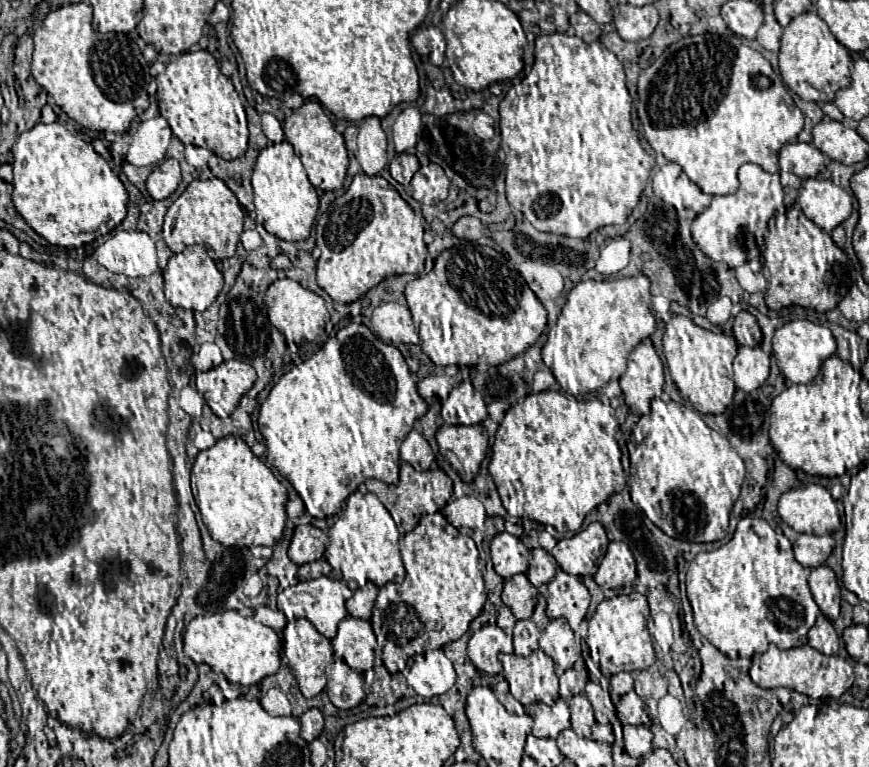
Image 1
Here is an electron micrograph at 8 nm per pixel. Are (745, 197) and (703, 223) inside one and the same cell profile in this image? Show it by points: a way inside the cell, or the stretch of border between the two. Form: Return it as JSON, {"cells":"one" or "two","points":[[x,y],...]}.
{"cells":"one","points":[[724,203]]}

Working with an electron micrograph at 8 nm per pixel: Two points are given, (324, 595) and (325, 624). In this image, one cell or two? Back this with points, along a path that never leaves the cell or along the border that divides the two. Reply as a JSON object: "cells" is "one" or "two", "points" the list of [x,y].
{"cells":"one","points":[[324,610]]}

